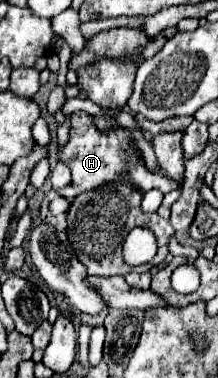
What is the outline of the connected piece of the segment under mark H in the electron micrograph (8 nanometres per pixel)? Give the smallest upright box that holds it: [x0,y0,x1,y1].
[57,111,181,199]

